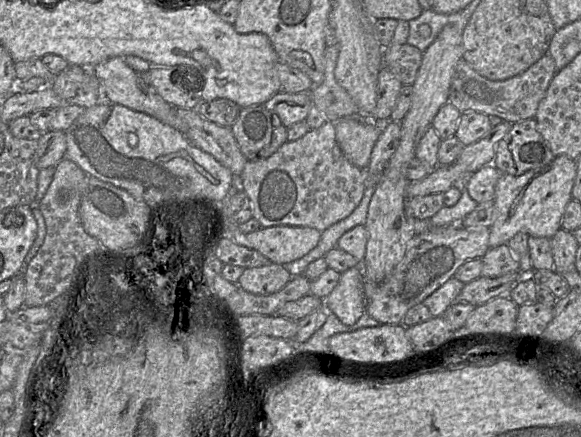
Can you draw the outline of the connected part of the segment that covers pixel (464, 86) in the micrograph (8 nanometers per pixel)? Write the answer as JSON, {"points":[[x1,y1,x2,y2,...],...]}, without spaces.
{"points":[[548,52,524,72,500,81,489,80,479,75,462,57,454,69,448,102,461,113,476,111,488,116,498,116,510,123,533,119,556,73,555,62]]}

